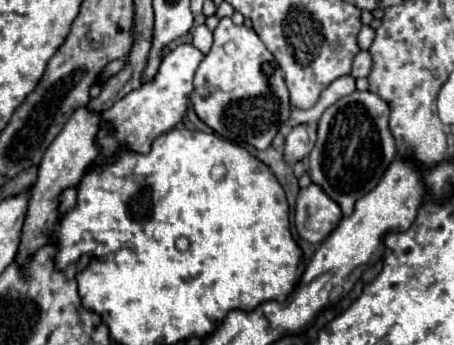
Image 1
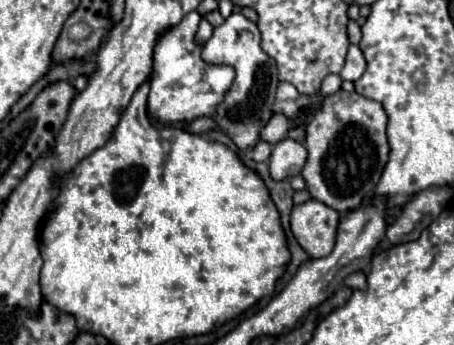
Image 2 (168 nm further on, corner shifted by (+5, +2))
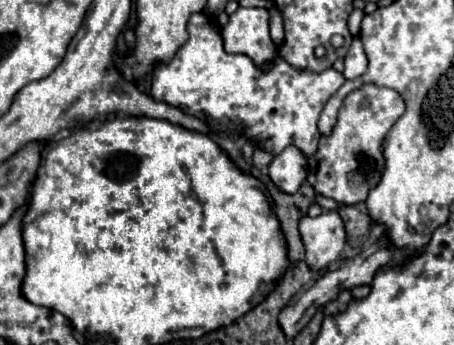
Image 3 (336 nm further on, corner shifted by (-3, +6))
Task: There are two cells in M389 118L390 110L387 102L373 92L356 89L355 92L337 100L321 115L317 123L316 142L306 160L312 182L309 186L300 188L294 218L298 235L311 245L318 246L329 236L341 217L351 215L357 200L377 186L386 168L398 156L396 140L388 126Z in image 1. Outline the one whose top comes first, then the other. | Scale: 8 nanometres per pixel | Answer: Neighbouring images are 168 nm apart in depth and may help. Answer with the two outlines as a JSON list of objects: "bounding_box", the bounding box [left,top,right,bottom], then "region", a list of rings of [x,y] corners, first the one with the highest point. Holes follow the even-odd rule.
[{"bounding_box":[306,89,398,217],"region":[[[355,89],[355,92],[329,106],[318,120],[316,142],[306,160],[307,170],[312,181],[321,185],[323,191],[337,202],[342,210],[342,217],[351,215],[357,200],[377,186],[386,168],[398,156],[396,140],[388,126],[389,118],[389,105],[380,96]]]},{"bounding_box":[295,182,342,244],"region":[[[311,182],[300,188],[296,198],[295,227],[298,235],[311,243],[320,244],[341,220],[342,210],[321,185]]]}]

